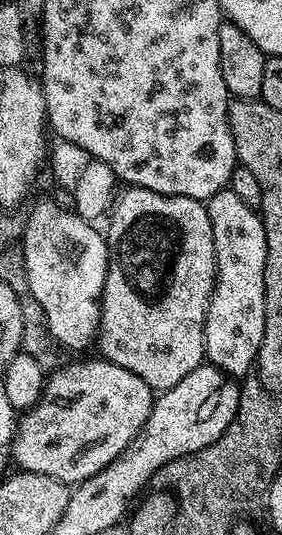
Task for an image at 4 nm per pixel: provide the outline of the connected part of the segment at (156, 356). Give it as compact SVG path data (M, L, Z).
M129 186L122 189L116 195L115 205L108 222L109 271L107 272L105 288L101 293L100 357L104 358L106 362L119 364L119 368L127 368L127 372L135 372L135 376L139 376L139 380L147 383L154 392L170 390L175 388L175 384L179 384L179 380L183 380L183 376L187 376L187 372L195 372L195 368L199 368L206 361L205 321L207 320L209 301L213 295L213 286L217 282L215 236L211 232L211 220L209 219L206 203L196 198L188 198L187 196L167 196L159 192L145 190L141 186Z

